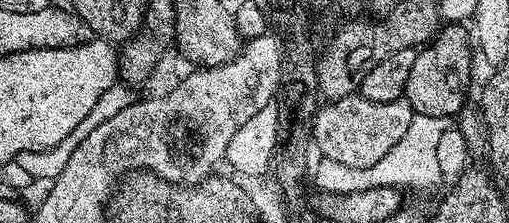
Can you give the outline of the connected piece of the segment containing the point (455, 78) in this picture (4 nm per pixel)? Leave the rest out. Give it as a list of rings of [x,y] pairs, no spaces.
[[[461,24],[442,25],[437,31],[436,38],[417,50],[415,65],[411,67],[404,96],[414,114],[453,120],[466,109],[465,93],[469,90],[469,73],[473,70],[473,54],[475,58],[470,31]]]

